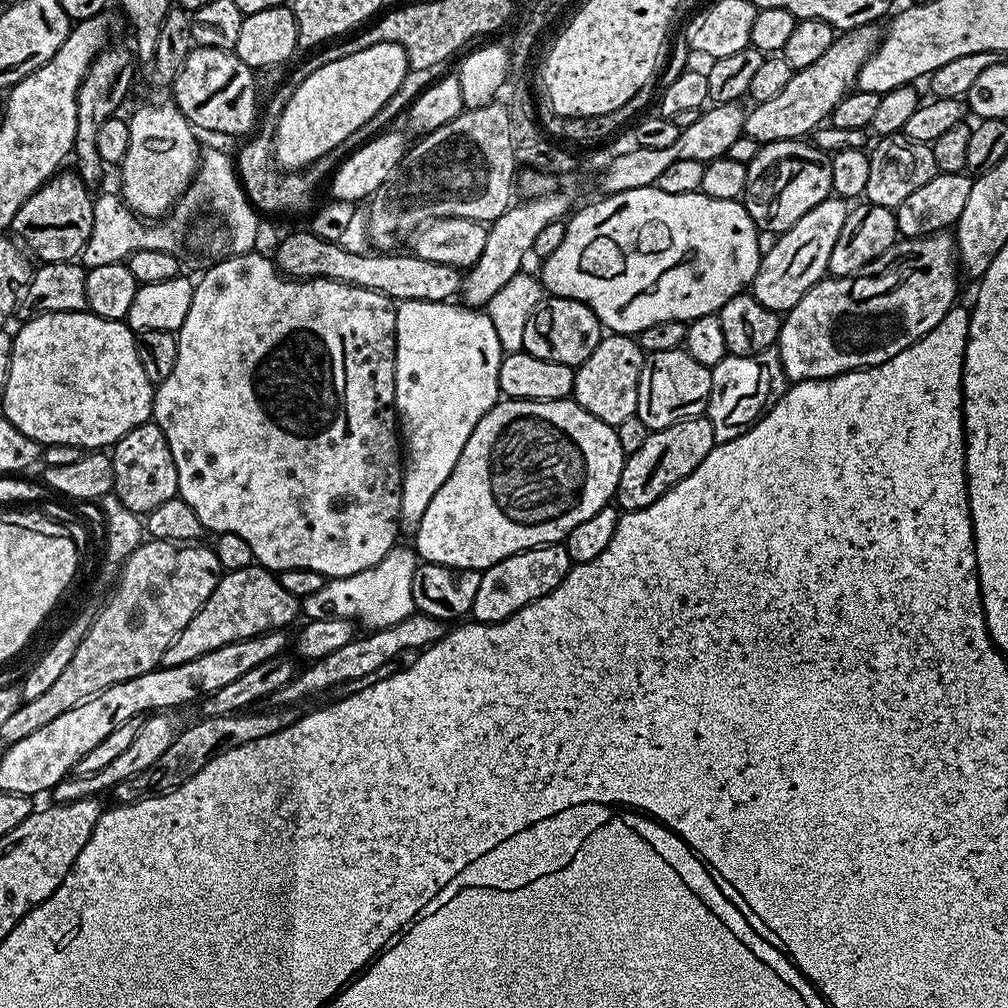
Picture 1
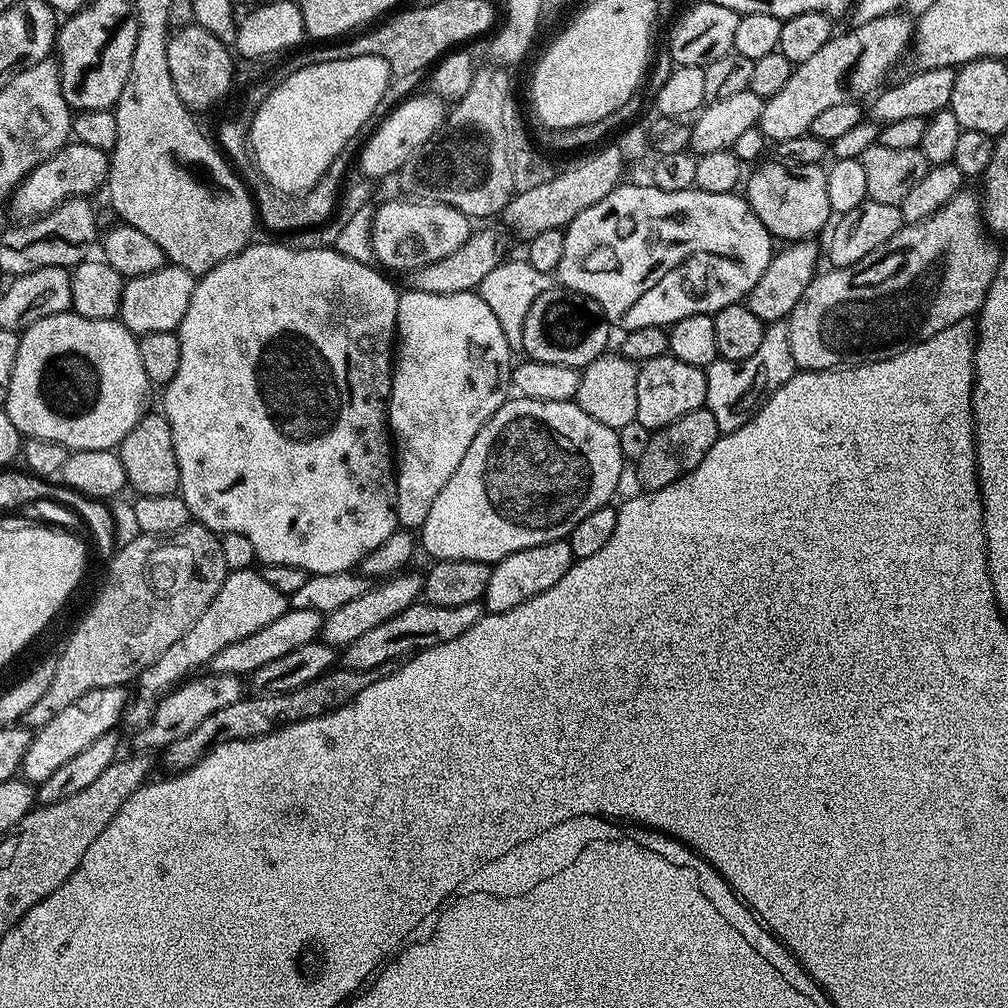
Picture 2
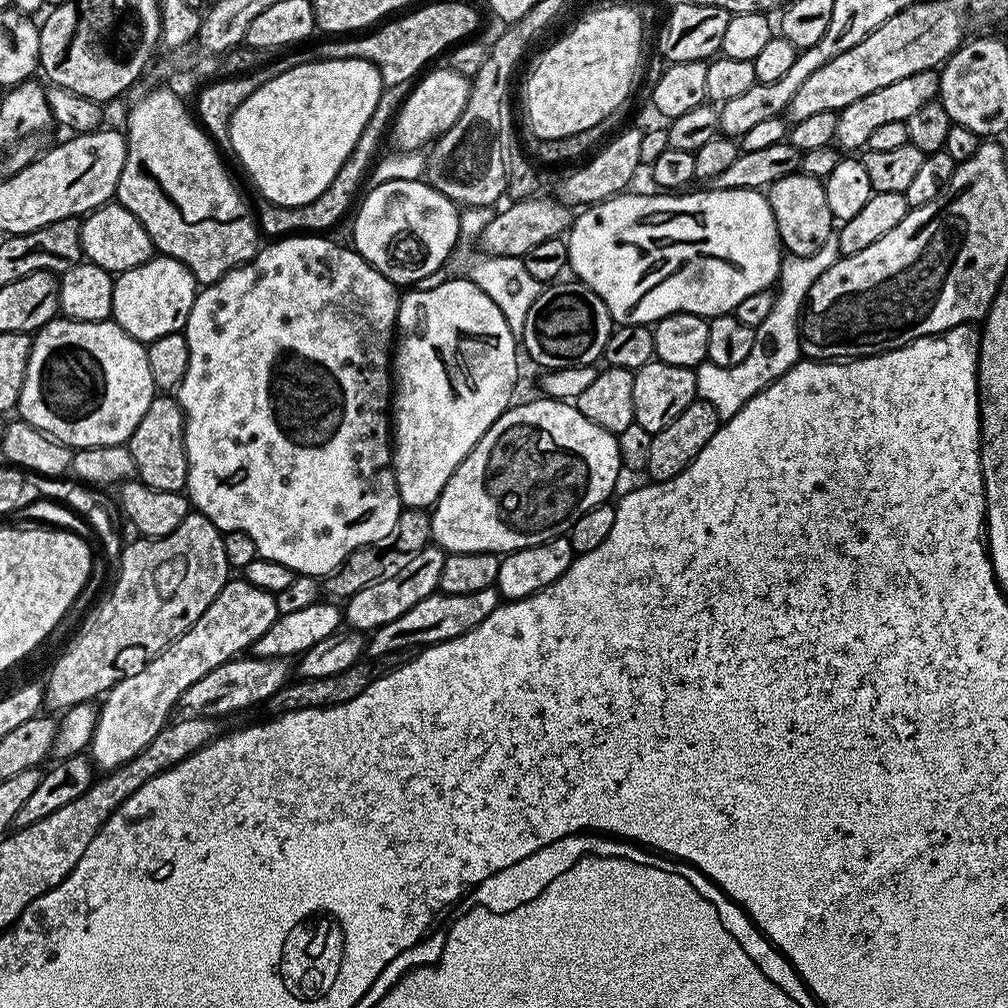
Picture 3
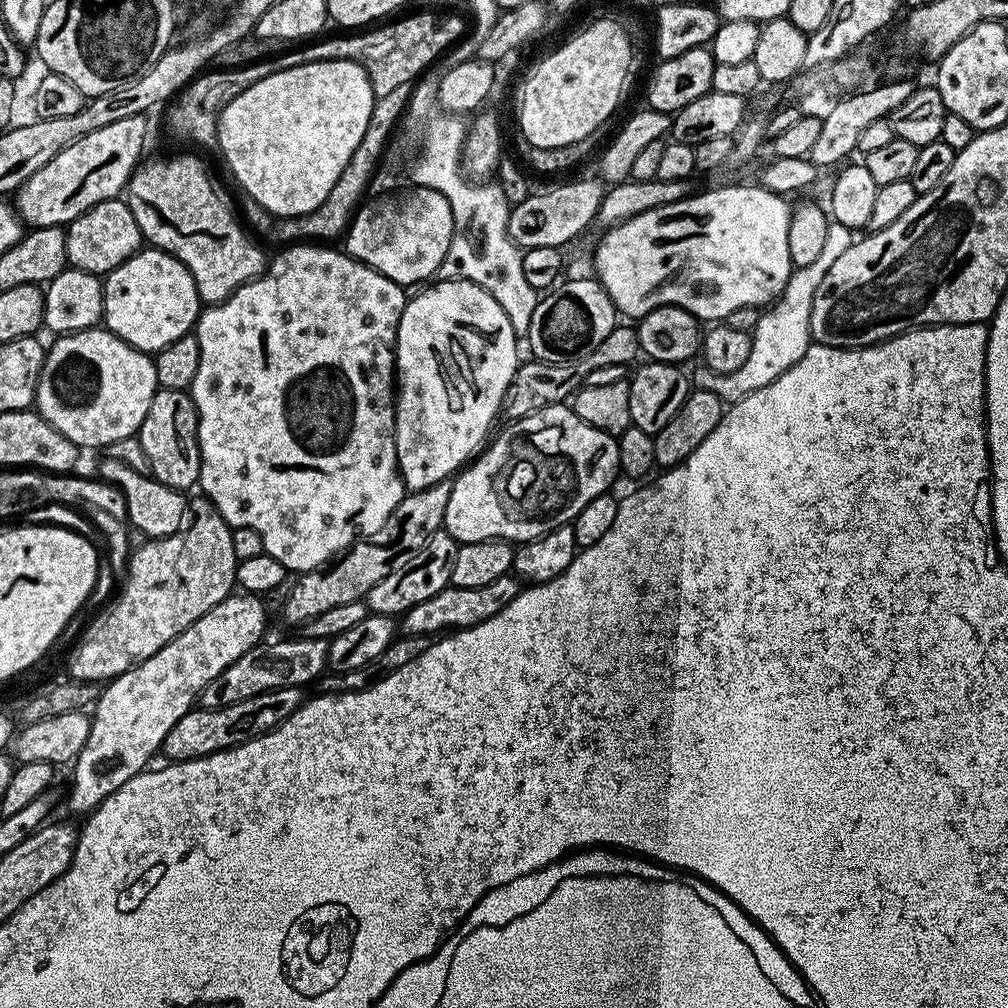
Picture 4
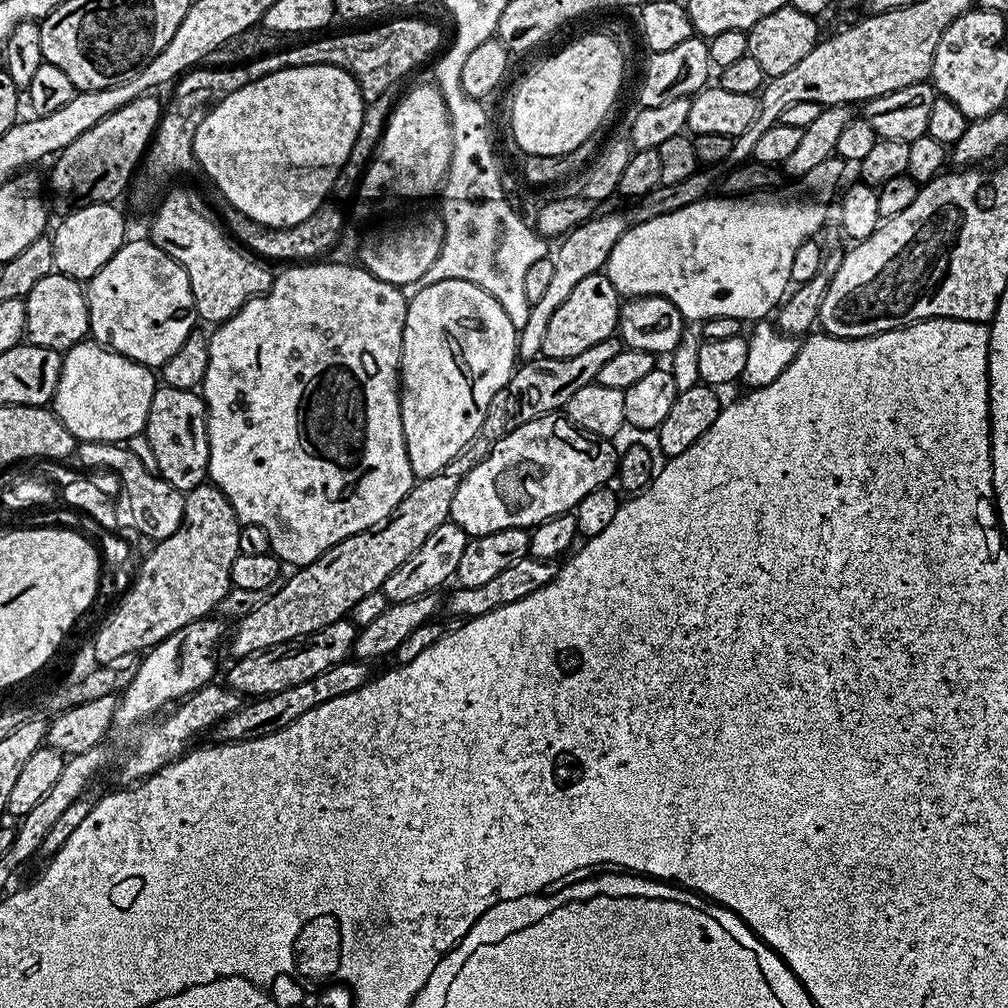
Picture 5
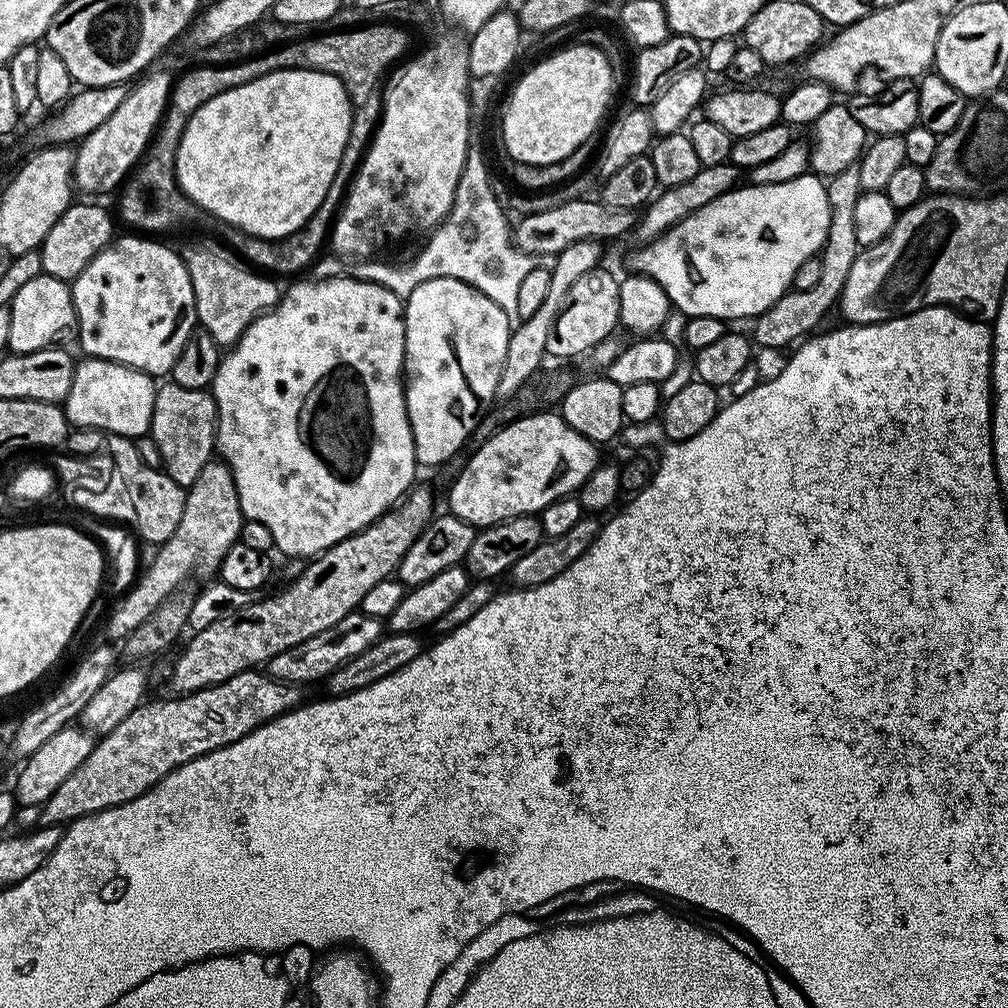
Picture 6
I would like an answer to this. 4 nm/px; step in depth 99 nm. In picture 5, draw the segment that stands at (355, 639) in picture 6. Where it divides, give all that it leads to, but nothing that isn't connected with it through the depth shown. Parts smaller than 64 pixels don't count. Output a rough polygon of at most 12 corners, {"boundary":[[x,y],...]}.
{"boundary":[[351,619],[241,657],[227,687],[254,698],[349,659]]}

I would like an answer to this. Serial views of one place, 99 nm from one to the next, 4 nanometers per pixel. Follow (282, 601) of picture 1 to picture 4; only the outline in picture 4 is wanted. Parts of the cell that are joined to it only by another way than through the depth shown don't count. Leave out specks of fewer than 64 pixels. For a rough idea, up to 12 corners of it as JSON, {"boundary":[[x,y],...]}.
{"boundary":[[233,594],[103,685],[68,808],[145,771],[174,722],[260,644]]}

